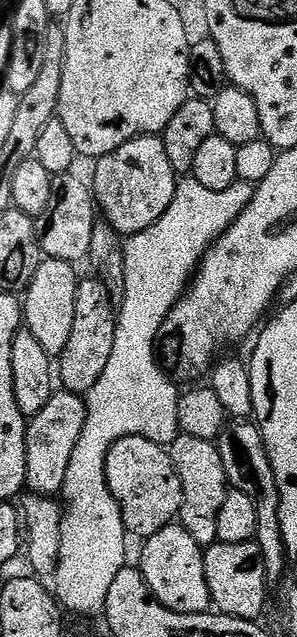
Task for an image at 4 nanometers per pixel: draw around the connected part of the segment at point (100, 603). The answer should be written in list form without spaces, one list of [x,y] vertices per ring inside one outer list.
[[[184,175],[176,183],[169,210],[165,210],[165,214],[161,214],[161,218],[157,218],[153,226],[141,230],[123,245],[125,296],[117,305],[117,334],[113,334],[113,355],[105,365],[101,378],[97,378],[97,386],[93,386],[85,394],[87,417],[77,438],[77,446],[73,446],[73,458],[69,458],[69,470],[65,474],[65,486],[61,493],[63,521],[56,499],[40,493],[28,493],[21,500],[21,516],[25,527],[25,560],[27,556],[30,566],[39,576],[49,574],[55,569],[53,592],[68,613],[80,612],[83,616],[98,617],[105,606],[105,598],[109,598],[109,586],[113,586],[113,578],[117,578],[117,574],[121,574],[121,570],[128,567],[129,533],[121,518],[121,506],[109,490],[105,474],[107,455],[121,438],[140,436],[169,446],[180,436],[177,410],[181,392],[180,389],[175,389],[174,382],[166,376],[168,373],[157,355],[159,331],[169,310],[173,310],[173,306],[187,291],[203,255],[210,250],[217,237],[229,230],[229,226],[245,210],[245,206],[249,206],[254,193],[255,188],[252,185],[242,182],[229,186],[229,190],[208,190],[207,187],[201,186],[201,182],[197,182],[194,176]]]

